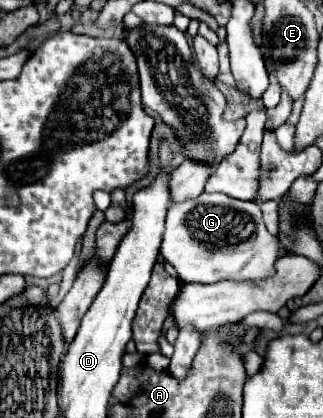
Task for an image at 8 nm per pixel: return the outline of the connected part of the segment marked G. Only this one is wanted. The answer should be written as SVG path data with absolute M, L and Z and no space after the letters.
M202 193L198 199L188 203L170 205L160 255L164 261L174 265L180 281L184 283L216 283L220 279L258 281L274 275L274 263L280 257L280 241L266 229L258 203L236 201L224 193Z

